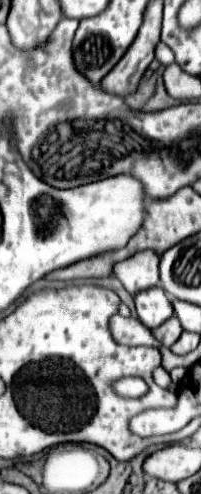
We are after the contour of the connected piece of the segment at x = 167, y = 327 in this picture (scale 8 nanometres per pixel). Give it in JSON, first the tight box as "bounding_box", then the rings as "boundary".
{"bounding_box":[153,316,183,348],"boundary":[[[173,316],[173,318],[167,320],[165,324],[161,324],[157,330],[153,330],[153,334],[155,334],[155,338],[157,338],[163,346],[171,348],[171,344],[175,344],[175,342],[179,340],[179,334],[183,334],[183,328],[181,328],[179,320]]]}

